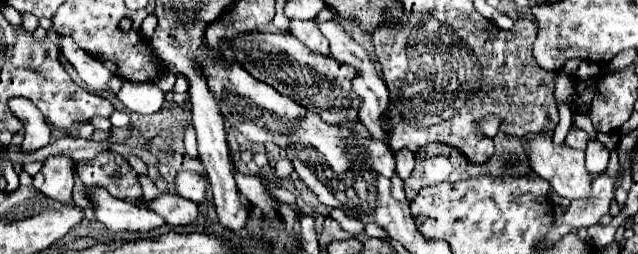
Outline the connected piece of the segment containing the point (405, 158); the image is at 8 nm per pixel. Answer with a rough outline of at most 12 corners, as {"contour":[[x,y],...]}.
{"contour":[[409,148],[395,152],[395,170],[399,178],[409,178],[415,154]]}

